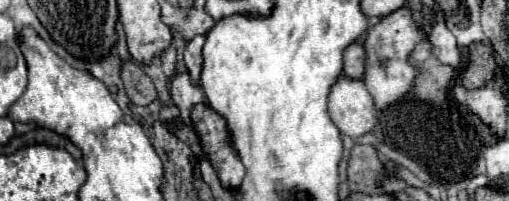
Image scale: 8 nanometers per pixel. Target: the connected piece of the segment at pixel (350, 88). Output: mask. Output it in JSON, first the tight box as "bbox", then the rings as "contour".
{"bbox":[329,76,377,138],"contour":[[[341,76],[329,94],[329,114],[335,126],[351,138],[361,138],[377,126],[377,108],[363,80]]]}

